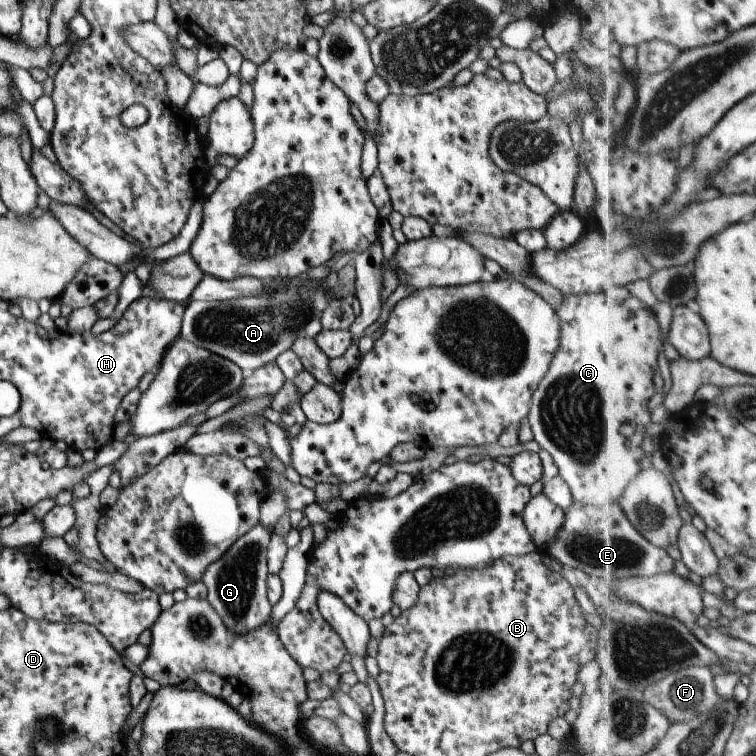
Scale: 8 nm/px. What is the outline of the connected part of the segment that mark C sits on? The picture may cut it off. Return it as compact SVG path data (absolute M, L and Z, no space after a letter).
M617 287L614 290L607 288L597 293L584 293L583 295L569 294L564 295L564 302L560 304L557 310L560 318L560 346L552 358L550 368L546 372L546 376L542 378L538 390L532 396L532 406L528 412L528 422L534 435L534 440L538 442L542 449L546 450L554 464L558 467L558 475L568 484L572 498L575 502L582 504L590 504L590 506L606 506L618 504L624 496L624 492L628 490L628 486L642 474L642 460L646 453L642 444L644 438L652 429L655 429L652 423L652 412L650 412L650 400L656 394L656 384L654 384L654 374L658 371L658 360L660 354L666 348L666 332L656 316L653 307L648 307L640 298L637 298L629 287Z

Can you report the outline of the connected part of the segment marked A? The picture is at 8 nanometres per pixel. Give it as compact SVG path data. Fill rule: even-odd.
M306 276L278 279L280 286L276 286L270 296L260 294L232 300L189 302L179 337L231 360L241 368L243 378L248 378L257 368L275 362L299 338L315 338L321 331L322 312L336 296L332 292L333 283L324 286L320 281Z

